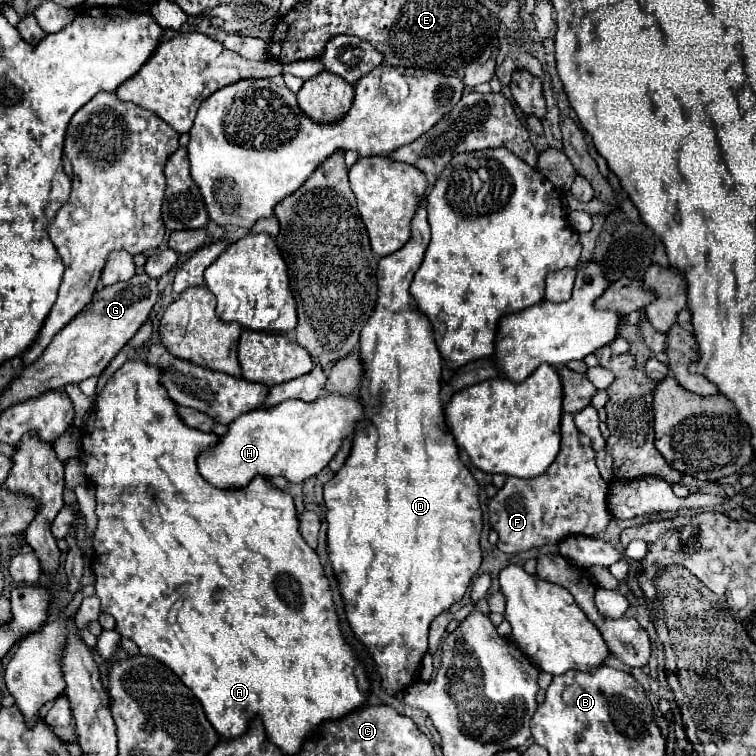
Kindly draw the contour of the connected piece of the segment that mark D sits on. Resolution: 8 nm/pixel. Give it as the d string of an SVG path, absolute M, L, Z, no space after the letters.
M422 201L422 205L416 211L416 217L412 219L412 237L410 241L398 249L392 255L386 255L378 261L378 271L376 271L376 279L378 279L378 301L374 307L372 317L368 319L368 323L362 327L360 331L360 363L364 367L364 377L362 377L362 385L358 391L358 397L364 405L364 419L356 425L354 431L354 439L352 439L352 449L350 455L344 463L344 467L324 485L324 503L326 503L326 521L328 521L328 555L330 555L330 563L334 567L334 573L340 581L340 591L344 597L344 605L346 605L346 615L348 615L348 623L352 627L352 631L356 633L356 637L368 647L368 651L374 657L376 669L382 677L382 687L394 695L400 689L406 689L410 683L414 683L414 677L418 675L420 669L420 661L422 655L428 651L428 627L432 623L434 617L438 617L442 611L450 609L454 603L458 603L472 577L476 575L480 563L482 563L482 551L478 545L480 539L480 531L482 531L482 509L478 503L478 483L474 481L472 473L464 467L464 463L458 457L458 447L456 441L452 437L452 433L446 427L444 421L444 407L440 403L440 375L442 375L442 357L432 341L432 327L430 323L426 323L426 317L416 309L412 295L408 293L408 287L414 279L414 273L418 271L426 247L430 243L430 225L426 219L426 201Z

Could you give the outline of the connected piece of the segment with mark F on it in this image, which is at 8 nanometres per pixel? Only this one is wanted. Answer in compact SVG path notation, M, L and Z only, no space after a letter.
M570 413L562 415L562 447L556 461L538 477L508 477L506 485L488 499L492 529L500 535L498 547L504 553L520 553L548 543L558 543L568 535L602 533L612 515L606 509L608 483L600 477L594 451L578 439L578 429Z

